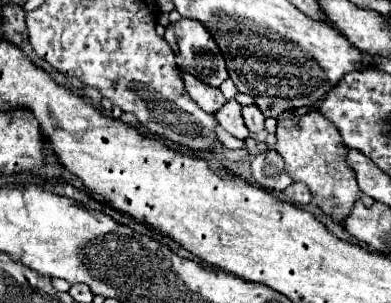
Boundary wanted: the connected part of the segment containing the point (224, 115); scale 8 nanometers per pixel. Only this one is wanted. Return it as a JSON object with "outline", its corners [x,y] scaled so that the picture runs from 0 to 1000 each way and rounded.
{"outline":[[[586,330],[586,337],[581,337],[565,363],[555,363],[545,383],[550,383],[550,396],[555,396],[581,436],[591,436],[601,455],[611,455],[611,462],[637,455],[637,429],[632,429],[632,416],[627,416],[621,389],[616,389],[616,350],[611,350],[606,330]]]}

